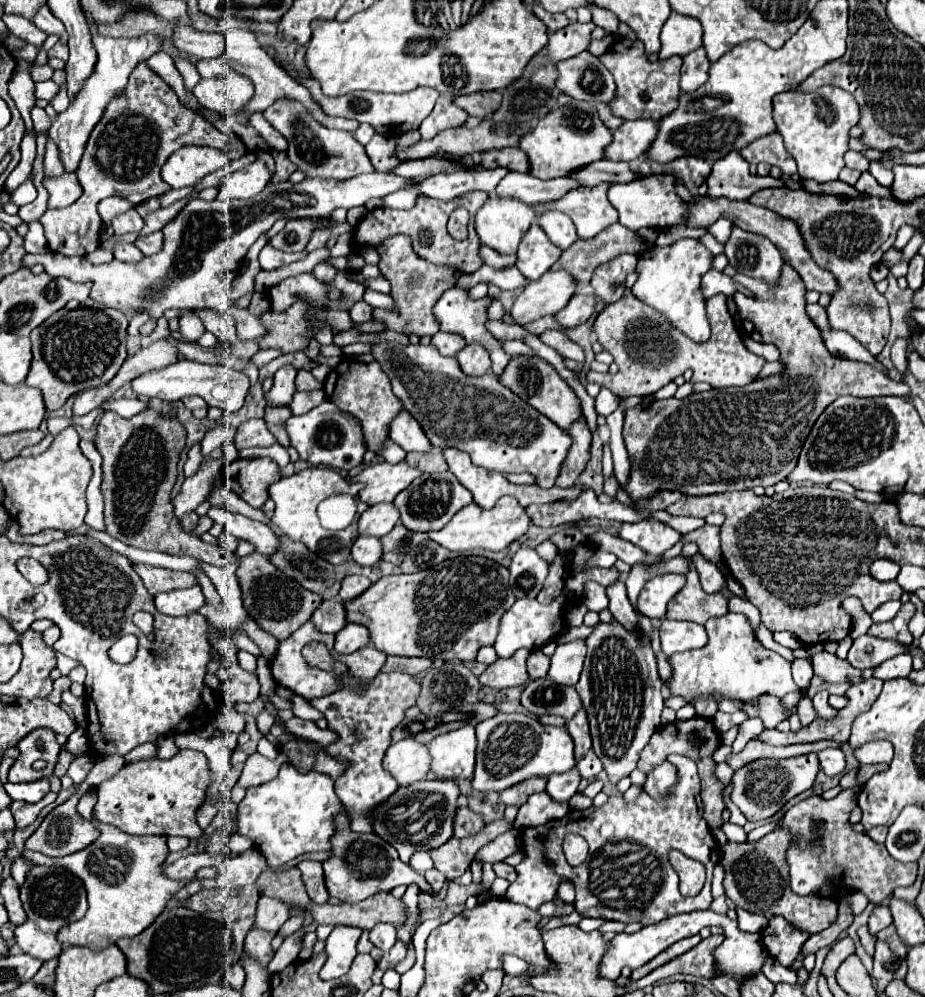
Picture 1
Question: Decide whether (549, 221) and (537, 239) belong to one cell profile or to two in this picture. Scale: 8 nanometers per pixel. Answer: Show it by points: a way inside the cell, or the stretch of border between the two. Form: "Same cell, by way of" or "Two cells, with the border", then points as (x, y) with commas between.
Two cells, with the border (535, 222), (541, 226), (545, 234), (548, 234), (549, 240), (559, 246), (562, 251)

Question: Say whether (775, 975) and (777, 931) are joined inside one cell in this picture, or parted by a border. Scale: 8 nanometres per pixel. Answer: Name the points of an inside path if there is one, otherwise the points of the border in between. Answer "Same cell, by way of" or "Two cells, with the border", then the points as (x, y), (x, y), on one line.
Two cells, with the border (768, 957), (773, 957), (775, 958), (775, 960), (777, 960), (777, 962), (779, 962), (779, 964), (789, 967)

